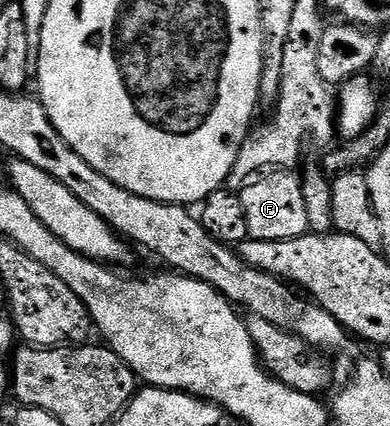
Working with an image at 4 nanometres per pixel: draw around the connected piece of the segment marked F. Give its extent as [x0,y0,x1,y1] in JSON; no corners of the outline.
[239,169,309,241]

